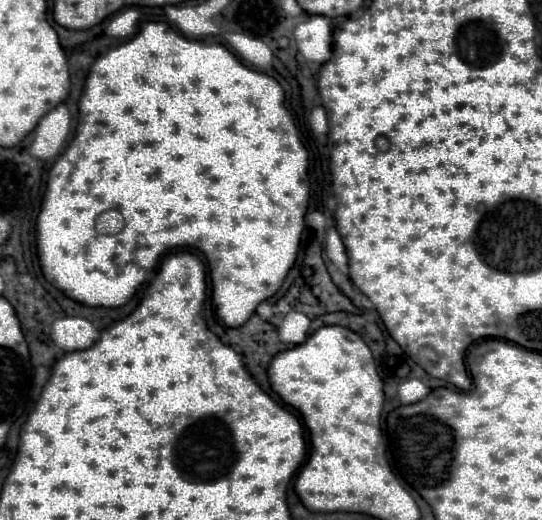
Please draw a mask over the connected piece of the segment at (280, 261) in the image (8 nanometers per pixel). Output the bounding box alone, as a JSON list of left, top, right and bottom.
[37,21,311,327]

